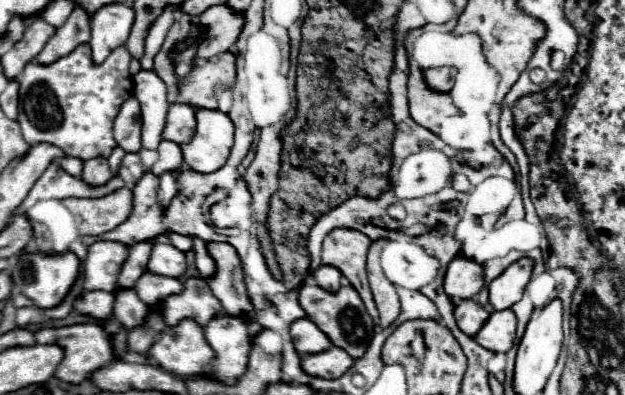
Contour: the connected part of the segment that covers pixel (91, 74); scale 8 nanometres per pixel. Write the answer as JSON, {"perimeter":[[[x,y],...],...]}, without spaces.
{"perimeter":[[[89,44],[77,46],[57,62],[29,62],[17,76],[19,82],[19,126],[23,138],[33,144],[53,144],[65,152],[89,160],[109,156],[117,146],[113,138],[113,120],[119,106],[133,96],[133,76],[129,74],[131,54],[125,46],[113,50],[103,64],[95,64]]]}

